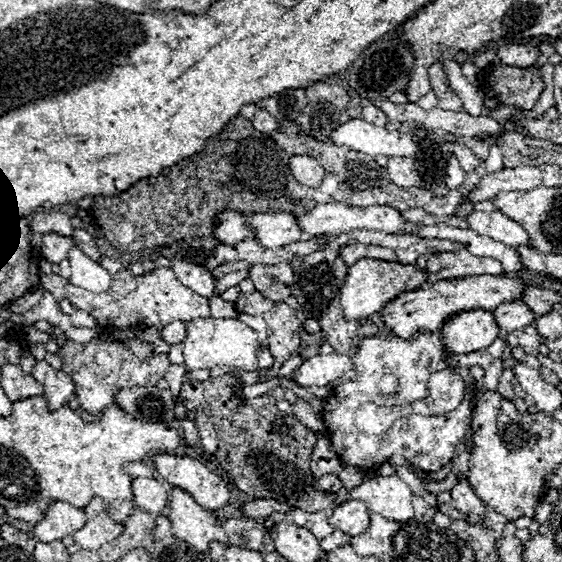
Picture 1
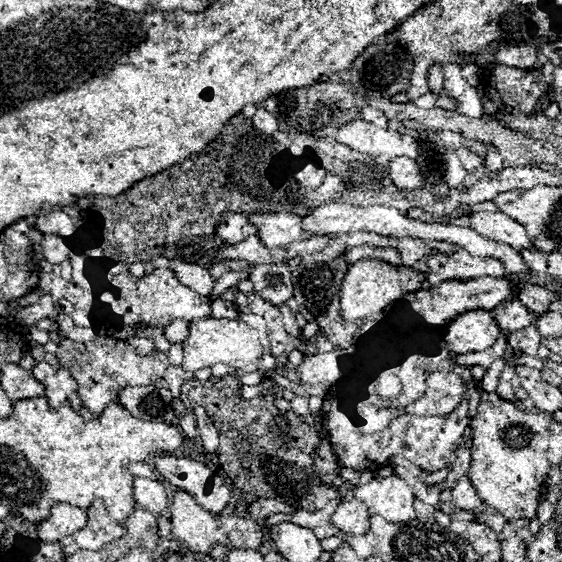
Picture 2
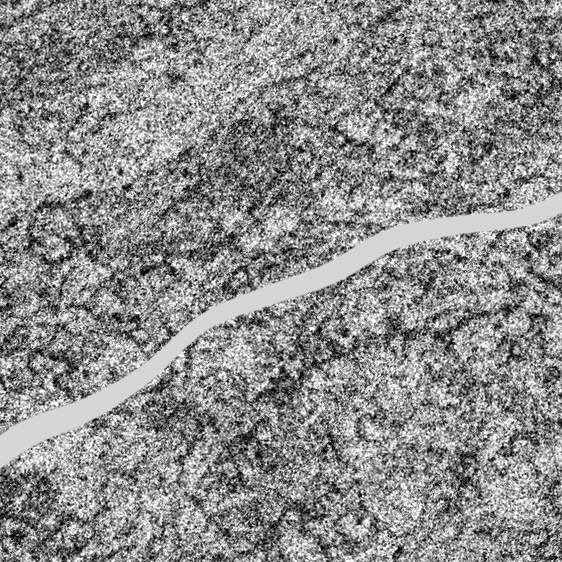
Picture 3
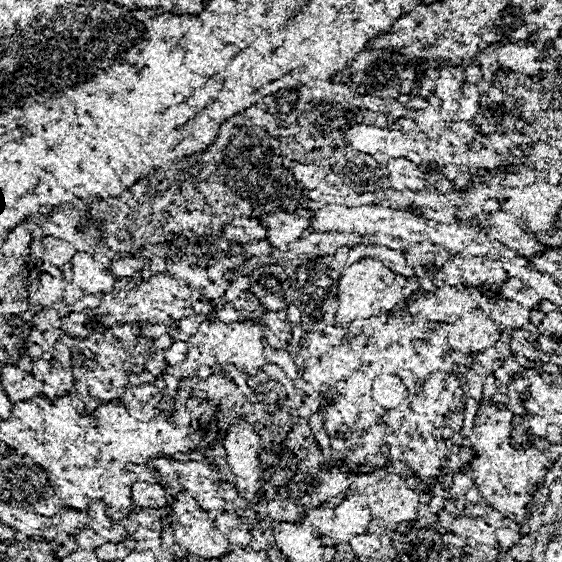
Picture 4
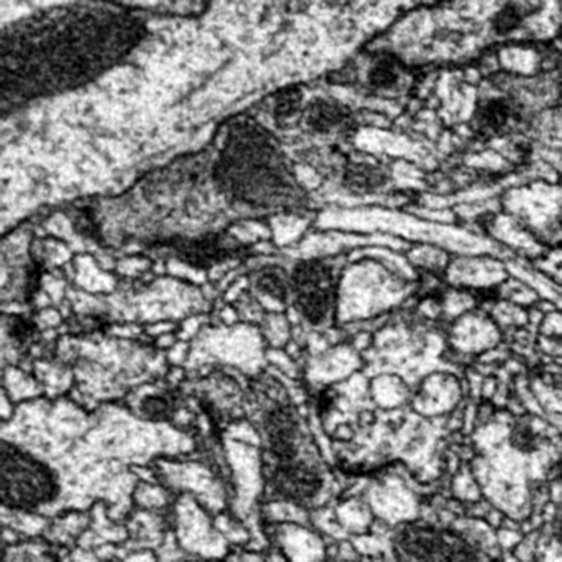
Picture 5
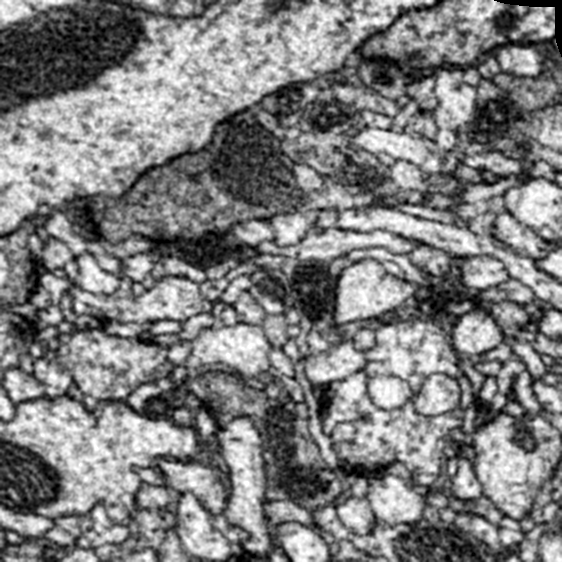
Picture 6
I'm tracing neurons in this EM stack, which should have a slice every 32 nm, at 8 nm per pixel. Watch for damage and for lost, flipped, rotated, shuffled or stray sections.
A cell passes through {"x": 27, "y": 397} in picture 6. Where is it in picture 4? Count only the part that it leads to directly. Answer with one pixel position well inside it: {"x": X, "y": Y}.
{"x": 20, "y": 385}

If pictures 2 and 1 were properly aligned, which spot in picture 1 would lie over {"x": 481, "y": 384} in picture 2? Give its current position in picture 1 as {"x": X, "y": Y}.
{"x": 481, "y": 384}

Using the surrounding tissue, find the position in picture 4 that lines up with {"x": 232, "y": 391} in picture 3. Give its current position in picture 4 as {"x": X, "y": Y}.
{"x": 229, "y": 384}

